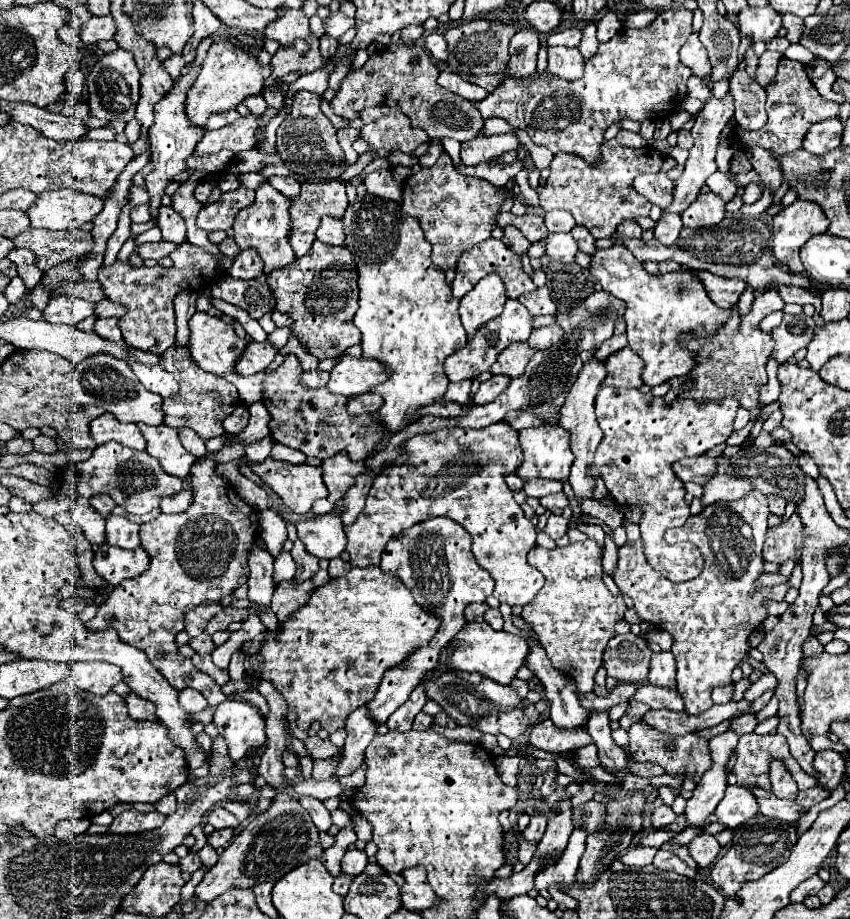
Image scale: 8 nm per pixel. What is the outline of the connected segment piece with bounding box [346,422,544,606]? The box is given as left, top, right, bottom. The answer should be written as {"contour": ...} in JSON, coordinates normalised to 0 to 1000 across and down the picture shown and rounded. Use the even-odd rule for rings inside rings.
{"contour":[[[584,459],[572,466],[518,466],[506,472],[487,474],[478,479],[475,492],[480,499],[473,505],[462,505],[456,511],[442,518],[438,531],[431,540],[431,551],[424,557],[419,570],[407,572],[407,598],[412,603],[412,614],[421,618],[445,616],[456,588],[468,585],[485,570],[499,568],[504,564],[525,561],[539,568],[555,583],[555,603],[565,618],[576,622],[581,629],[581,649],[600,659],[619,659],[640,638],[640,627],[619,612],[619,603],[631,592],[628,570],[616,561],[614,553],[607,548],[602,533],[595,529],[595,518],[607,516],[607,509],[616,503],[616,494],[609,481],[609,468],[595,459]]]}

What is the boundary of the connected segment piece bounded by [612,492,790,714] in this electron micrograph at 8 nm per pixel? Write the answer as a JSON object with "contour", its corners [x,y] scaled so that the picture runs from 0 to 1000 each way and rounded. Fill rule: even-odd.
{"contour":[[[882,535],[878,542],[866,544],[866,546],[831,551],[824,559],[812,561],[802,575],[791,575],[782,579],[781,587],[784,590],[812,588],[826,598],[826,605],[828,605],[828,612],[831,612],[831,629],[816,629],[816,631],[800,633],[800,635],[793,635],[793,633],[784,631],[781,627],[776,627],[776,622],[772,622],[762,614],[762,609],[758,605],[755,588],[736,590],[727,598],[725,620],[720,625],[725,638],[729,640],[732,646],[744,651],[748,668],[753,670],[753,675],[765,677],[772,683],[788,688],[791,694],[793,694],[793,703],[789,704],[789,709],[795,716],[795,723],[798,723],[795,742],[798,742],[798,753],[805,760],[809,777],[824,777],[824,775],[833,773],[840,766],[838,760],[835,760],[838,751],[845,749],[845,746],[861,744],[861,738],[859,738],[861,729],[878,714],[878,709],[882,705],[880,703],[882,690],[889,688],[904,670],[904,664],[899,662],[899,653],[920,655],[925,644],[929,642],[929,635],[918,635],[918,638],[911,638],[911,640],[892,635],[892,629],[899,625],[896,594],[899,594],[899,585],[901,585],[904,559],[906,557],[904,557],[901,540],[894,538],[894,535]]]}

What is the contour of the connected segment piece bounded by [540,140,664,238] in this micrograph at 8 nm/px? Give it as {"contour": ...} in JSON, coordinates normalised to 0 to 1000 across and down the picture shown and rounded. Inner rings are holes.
{"contour":[[[725,152],[711,155],[708,168],[708,176],[704,181],[692,181],[692,185],[682,170],[673,170],[666,165],[652,168],[652,174],[647,178],[647,194],[635,211],[635,224],[640,229],[668,229],[675,235],[678,244],[689,246],[696,257],[704,259],[720,257],[732,239],[762,235],[767,222],[758,213],[746,209],[744,196],[758,187],[776,187],[781,176],[781,170],[767,159],[736,161]]]}

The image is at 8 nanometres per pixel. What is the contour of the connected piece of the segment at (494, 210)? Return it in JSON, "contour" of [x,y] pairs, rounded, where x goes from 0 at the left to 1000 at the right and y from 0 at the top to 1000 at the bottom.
{"contour":[[[520,168],[511,181],[487,187],[473,200],[473,229],[475,229],[475,233],[487,235],[494,242],[494,248],[496,248],[501,261],[508,266],[508,285],[518,294],[536,292],[536,285],[544,274],[548,274],[551,270],[576,259],[576,252],[584,248],[581,235],[586,233],[586,226],[591,220],[593,220],[593,209],[588,209],[581,200],[576,200],[572,196],[551,194],[551,192],[539,189],[527,168]]]}

